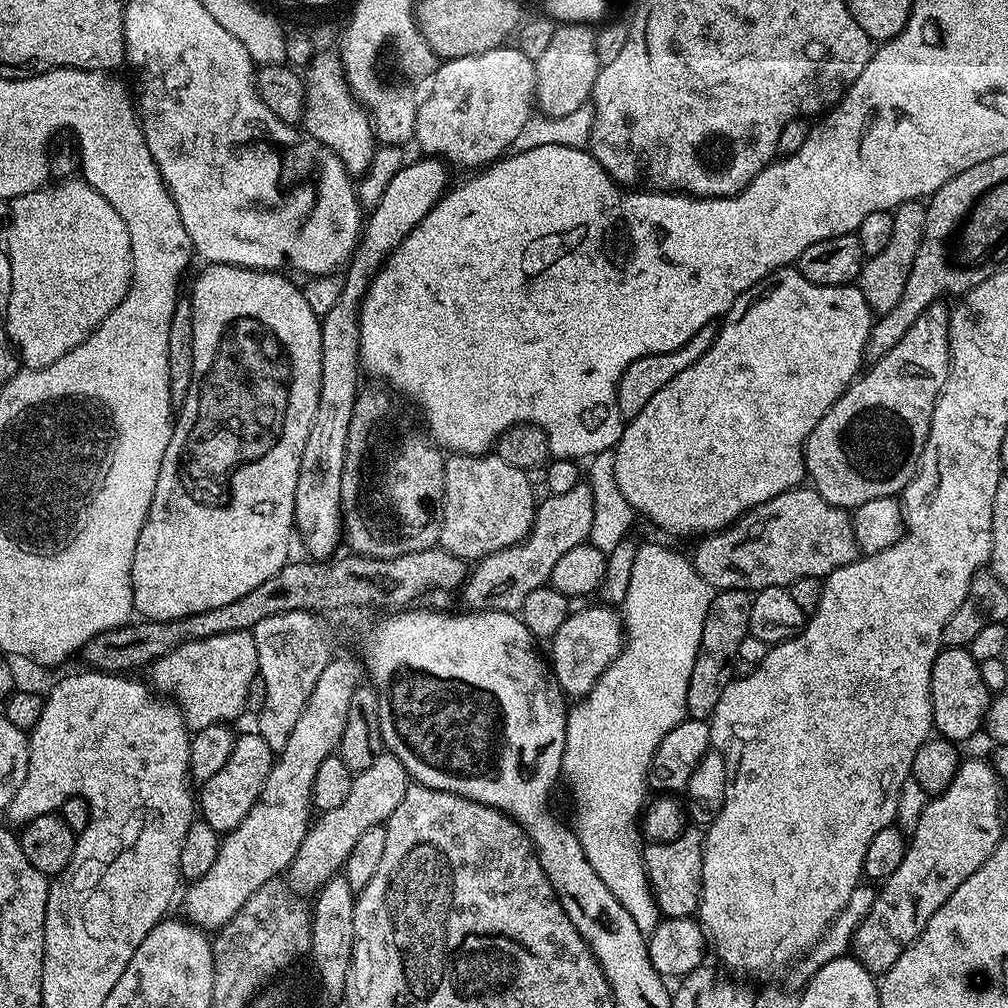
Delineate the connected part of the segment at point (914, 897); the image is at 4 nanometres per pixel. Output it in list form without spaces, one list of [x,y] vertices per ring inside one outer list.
[[[964,758],[946,790],[935,793],[920,809],[902,866],[883,881],[884,889],[875,893],[867,914],[854,928],[851,947],[855,959],[868,972],[890,971],[899,956],[919,938],[931,915],[944,905],[946,898],[994,854],[1005,835],[1004,820],[1000,817],[1000,787],[1000,775],[989,761],[987,764],[984,760]]]

